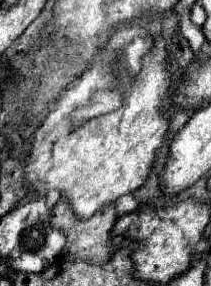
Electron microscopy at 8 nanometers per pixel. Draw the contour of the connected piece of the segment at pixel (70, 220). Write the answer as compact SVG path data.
M58 201L58 205L52 209L52 215L50 215L50 225L52 225L54 229L66 233L66 245L64 245L60 257L68 259L68 255L70 255L70 259L84 259L84 261L90 261L90 263L96 263L96 265L106 263L106 261L110 259L112 251L118 249L118 247L122 247L122 245L126 243L124 237L114 237L114 239L110 241L110 231L112 231L112 227L114 227L114 223L116 223L114 205L106 205L106 207L102 207L100 211L96 211L90 219L82 221L82 219L78 219L78 217L70 211L70 207L68 207L66 201Z

